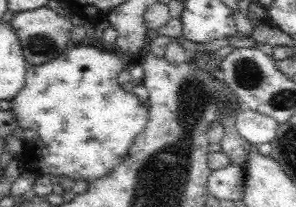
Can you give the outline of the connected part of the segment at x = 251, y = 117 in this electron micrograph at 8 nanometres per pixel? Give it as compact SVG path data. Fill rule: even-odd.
M248 108L240 110L236 121L240 135L254 146L274 139L279 126L274 118Z

